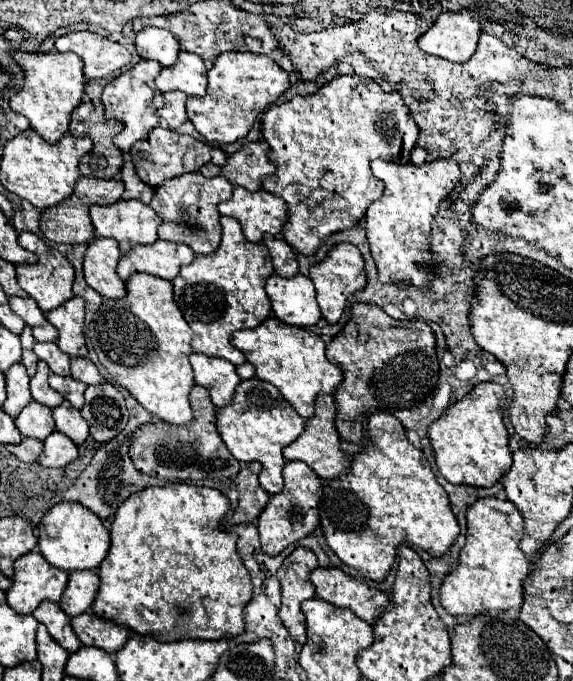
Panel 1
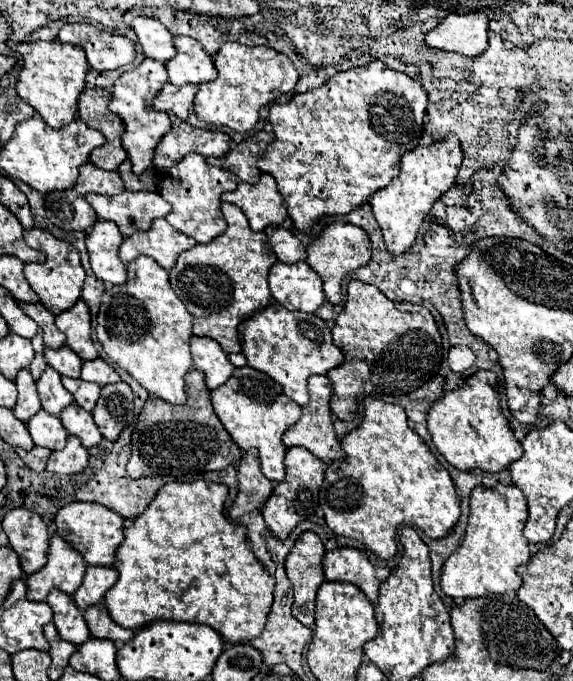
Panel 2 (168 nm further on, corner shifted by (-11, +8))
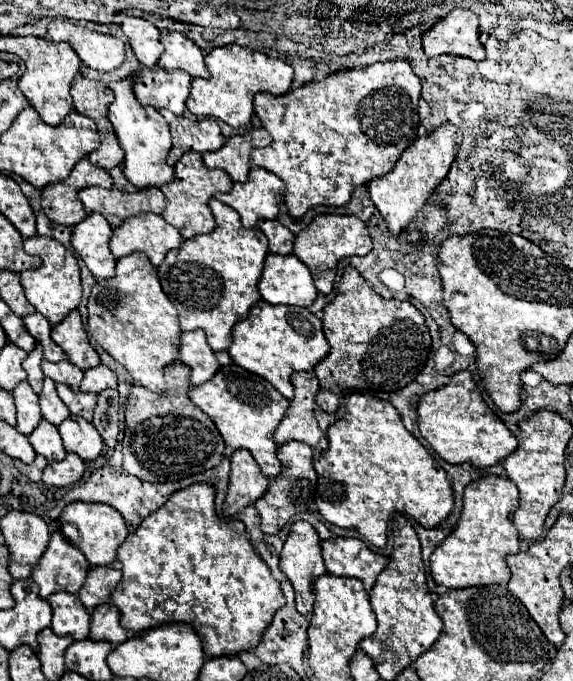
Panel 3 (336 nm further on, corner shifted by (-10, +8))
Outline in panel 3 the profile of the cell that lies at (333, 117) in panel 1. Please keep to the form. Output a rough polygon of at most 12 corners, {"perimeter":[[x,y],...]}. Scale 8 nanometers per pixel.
{"perimeter":[[408,60],[258,92],[292,218],[346,204],[416,140]]}

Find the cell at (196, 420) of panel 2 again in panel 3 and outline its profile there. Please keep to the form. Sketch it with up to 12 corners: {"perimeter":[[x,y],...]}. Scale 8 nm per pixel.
{"perimeter":[[190,368],[164,394],[132,386],[124,472],[174,482],[214,468],[224,440],[188,400]]}

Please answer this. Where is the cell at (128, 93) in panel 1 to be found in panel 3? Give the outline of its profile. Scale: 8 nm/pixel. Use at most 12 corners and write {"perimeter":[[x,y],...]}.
{"perimeter":[[116,82],[108,118],[136,188],[174,180],[168,122]]}

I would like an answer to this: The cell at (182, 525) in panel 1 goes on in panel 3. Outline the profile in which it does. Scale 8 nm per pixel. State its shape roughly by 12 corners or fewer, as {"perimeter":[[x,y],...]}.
{"perimeter":[[214,486],[170,496],[118,548],[122,628],[188,624],[254,650],[286,604]]}

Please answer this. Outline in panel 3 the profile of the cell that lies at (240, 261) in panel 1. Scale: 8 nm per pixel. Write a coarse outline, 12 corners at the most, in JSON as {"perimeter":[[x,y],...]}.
{"perimeter":[[212,198],[216,228],[158,266],[182,330],[228,350],[260,300],[268,240]]}

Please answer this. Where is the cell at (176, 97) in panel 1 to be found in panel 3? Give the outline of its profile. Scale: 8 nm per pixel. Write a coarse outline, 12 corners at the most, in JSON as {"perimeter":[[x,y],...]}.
{"perimeter":[[160,66],[134,72],[144,106],[182,116],[192,78]]}

